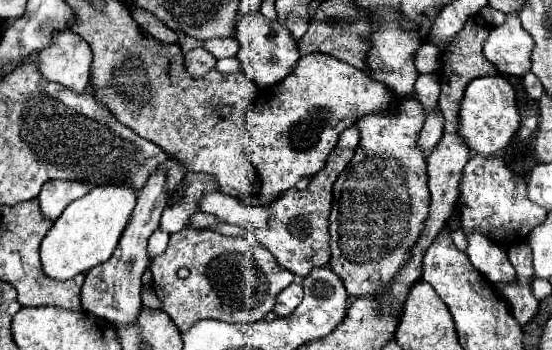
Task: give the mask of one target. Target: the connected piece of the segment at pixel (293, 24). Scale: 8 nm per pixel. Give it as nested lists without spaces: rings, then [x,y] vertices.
[[[291,17],[291,19],[287,21],[287,29],[291,31],[291,35],[293,35],[293,39],[295,39],[295,41],[299,41],[299,39],[303,37],[303,33],[307,31],[307,25],[309,25],[309,21],[295,19],[295,17]]]

